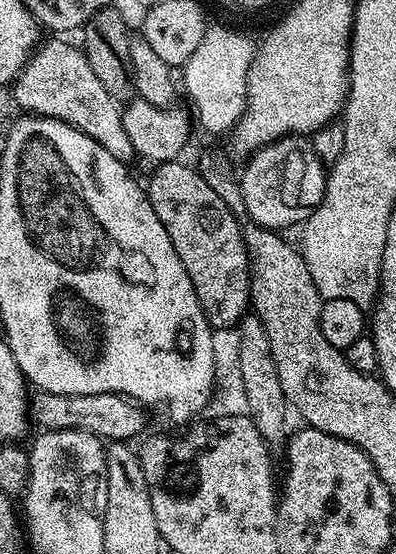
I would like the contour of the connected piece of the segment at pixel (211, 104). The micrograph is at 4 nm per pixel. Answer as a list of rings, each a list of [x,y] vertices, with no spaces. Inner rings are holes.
[[[210,24],[210,34],[204,32],[204,40],[200,40],[196,52],[188,56],[185,66],[180,70],[180,82],[186,85],[186,94],[194,105],[193,117],[210,134],[229,135],[234,125],[240,120],[240,116],[246,107],[246,89],[248,88],[248,72],[250,71],[250,44],[246,39],[234,37],[225,30],[220,30],[216,24]]]

